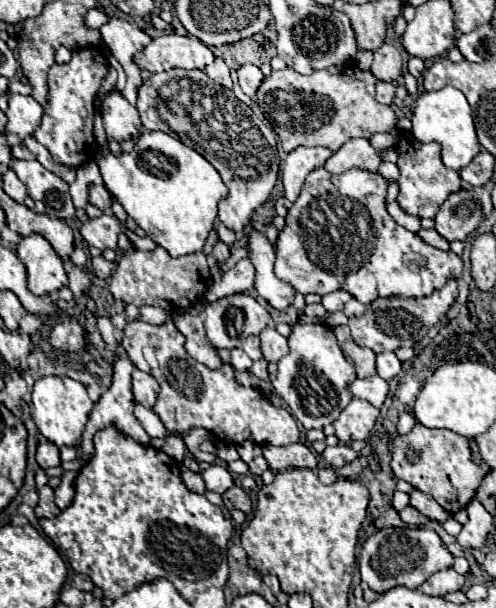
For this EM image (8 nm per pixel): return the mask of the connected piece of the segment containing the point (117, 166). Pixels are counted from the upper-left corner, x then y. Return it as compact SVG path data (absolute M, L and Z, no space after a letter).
M144 130L130 152L122 152L116 156L108 150L106 154L96 154L94 160L102 172L104 186L108 188L112 198L124 206L128 216L136 220L136 224L146 232L148 238L162 246L172 258L202 252L218 214L216 206L220 198L226 194L226 186L220 174L216 174L216 168L206 158L202 158L196 150L184 146L180 140L172 138L166 132Z

